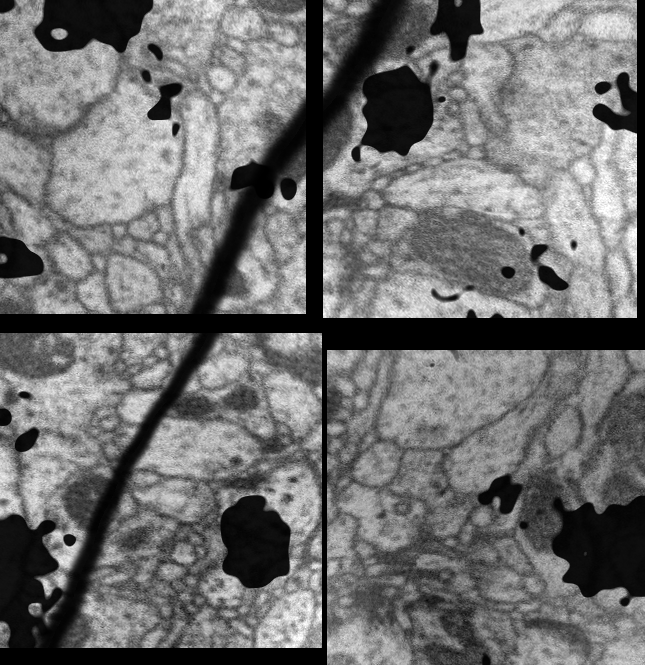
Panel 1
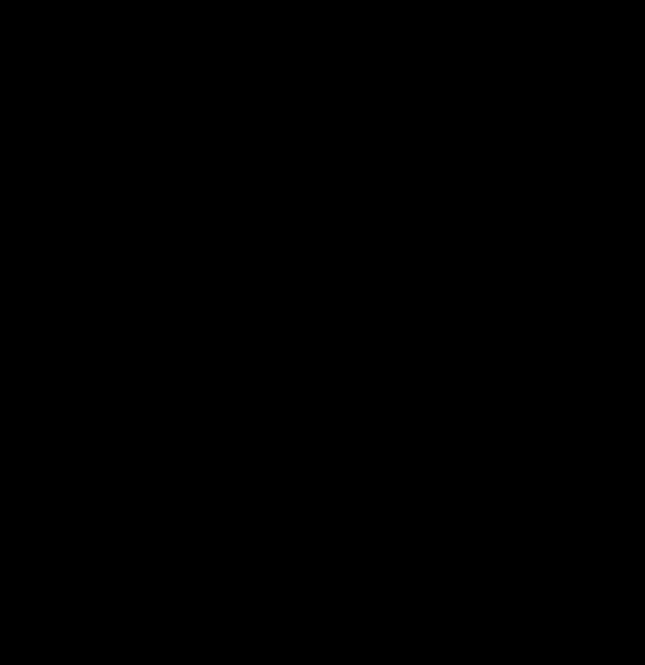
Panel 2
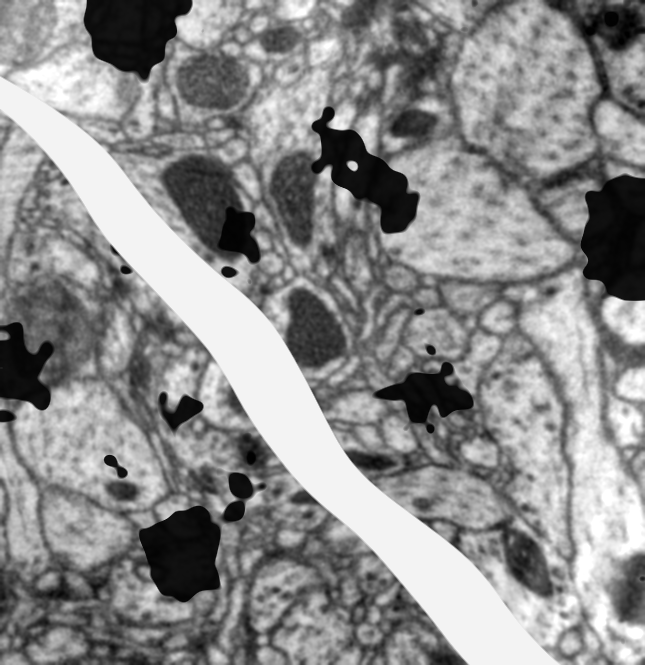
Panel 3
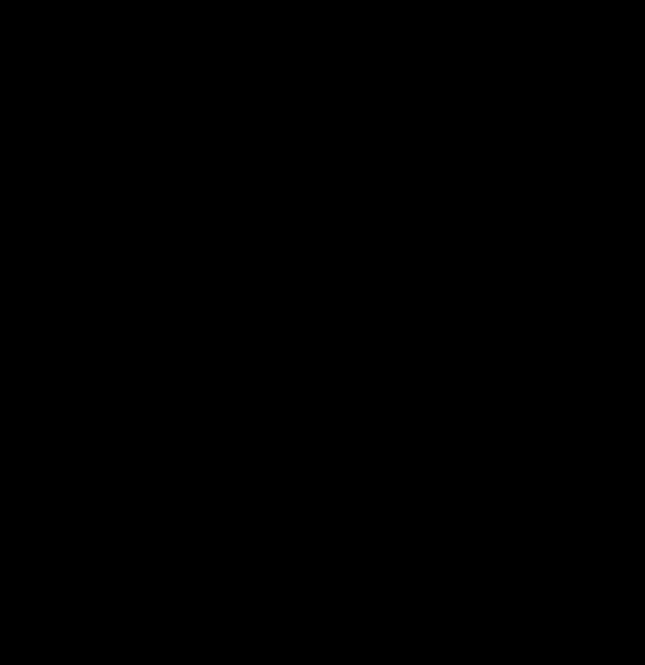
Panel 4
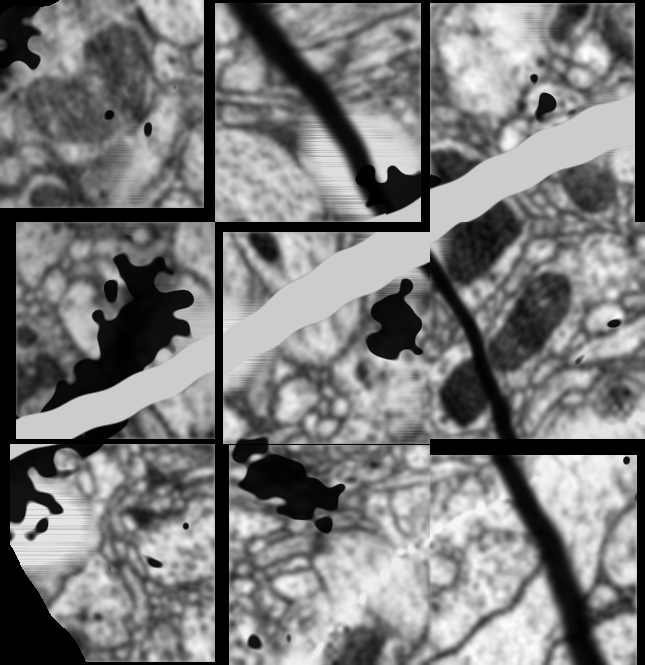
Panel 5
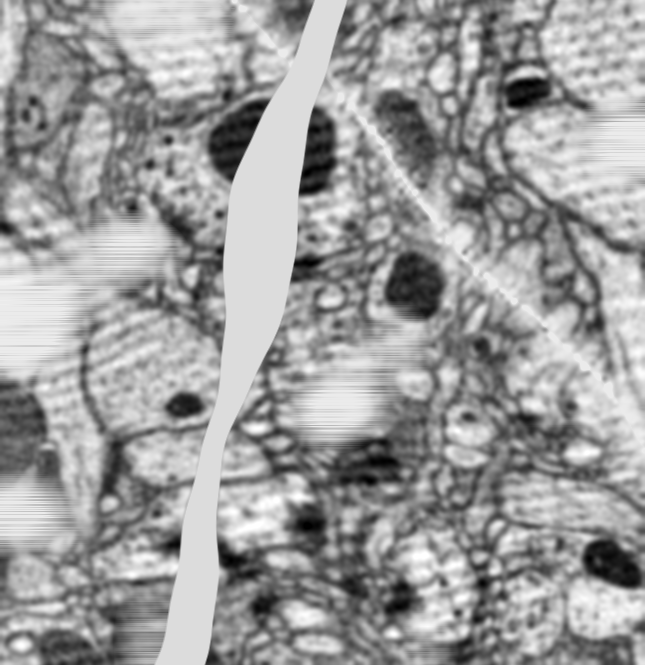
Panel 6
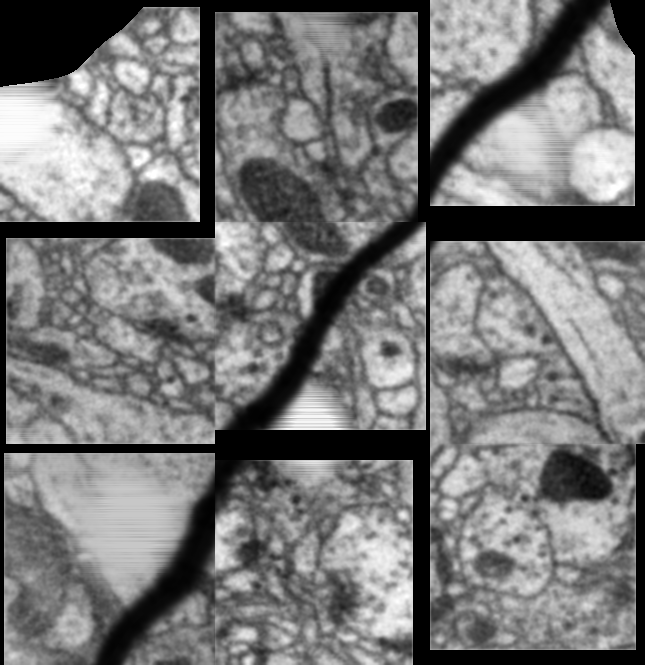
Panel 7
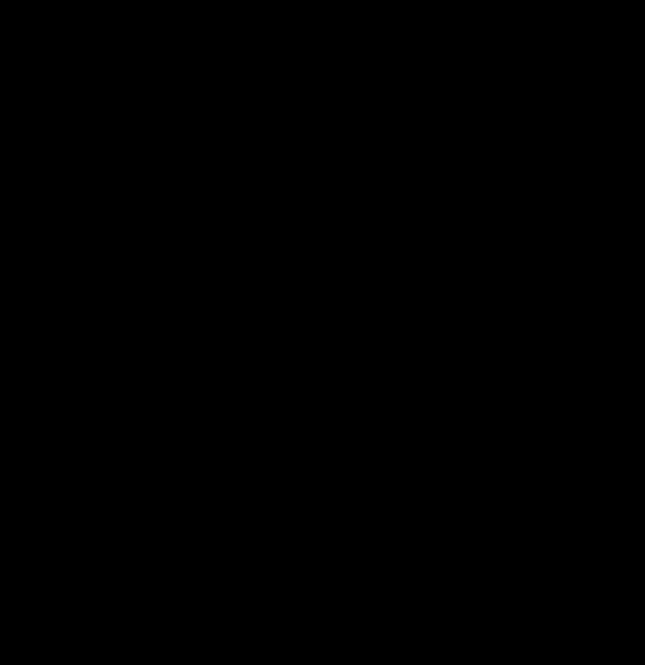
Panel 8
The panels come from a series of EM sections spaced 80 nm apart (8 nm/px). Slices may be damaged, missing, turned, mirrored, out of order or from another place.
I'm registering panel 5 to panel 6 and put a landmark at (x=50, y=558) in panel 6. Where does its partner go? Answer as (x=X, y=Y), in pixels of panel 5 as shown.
(x=60, y=249)

